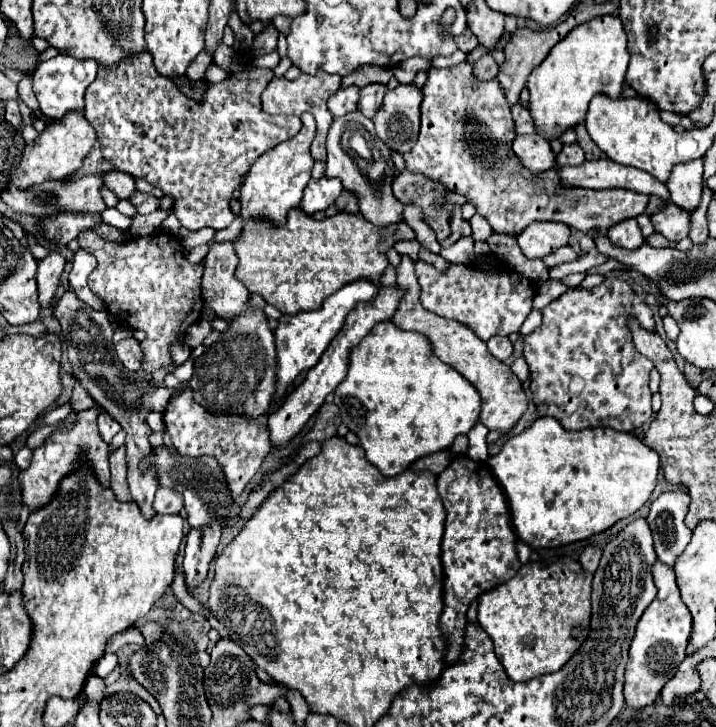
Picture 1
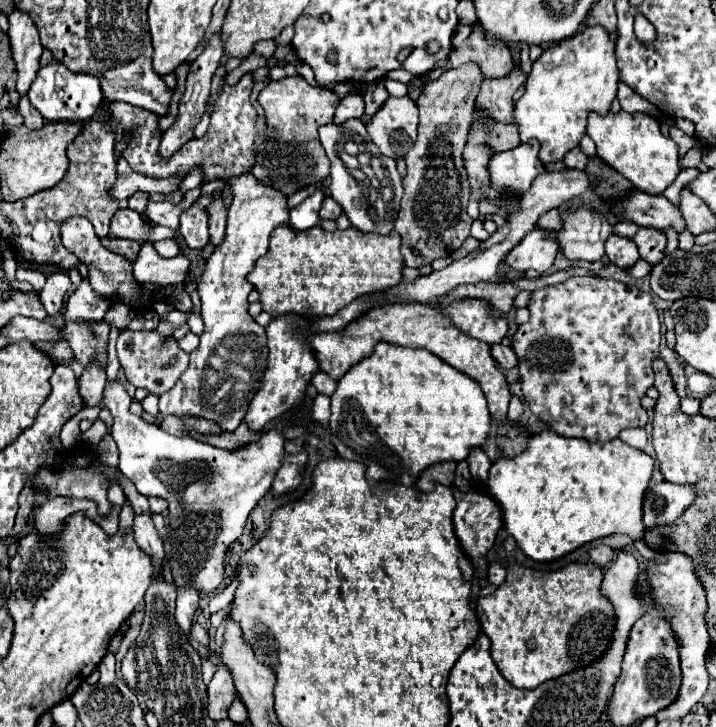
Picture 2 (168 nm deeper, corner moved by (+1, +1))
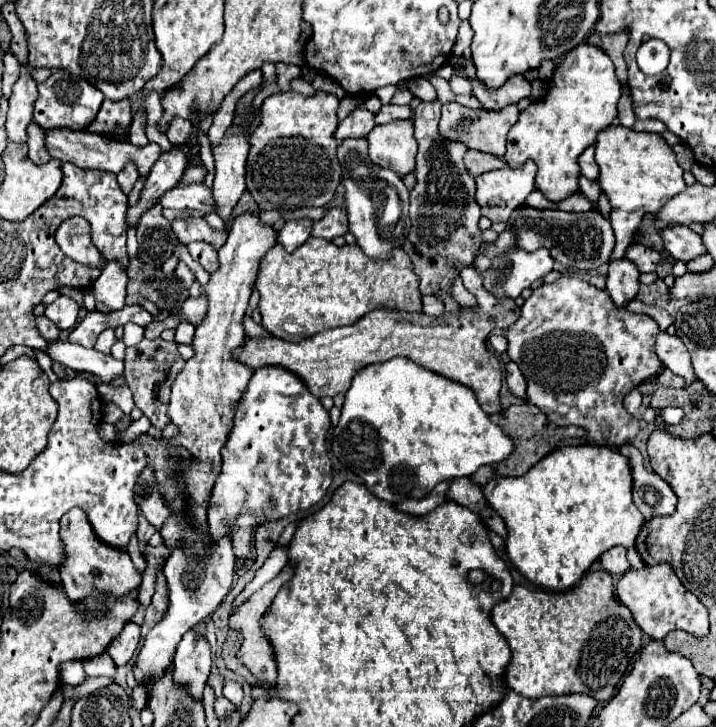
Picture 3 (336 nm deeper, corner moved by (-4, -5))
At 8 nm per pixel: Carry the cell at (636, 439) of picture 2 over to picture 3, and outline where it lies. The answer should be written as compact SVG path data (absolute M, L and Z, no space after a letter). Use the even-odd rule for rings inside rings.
M625 444L619 448L623 456L631 460L633 466L633 500L639 512L645 516L645 520L651 520L655 516L669 516L677 508L677 496L673 488L659 478L657 474L651 474L643 466L643 456L639 448L633 444Z

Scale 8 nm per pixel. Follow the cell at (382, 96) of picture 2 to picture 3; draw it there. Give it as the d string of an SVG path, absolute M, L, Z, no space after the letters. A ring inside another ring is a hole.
M383 104L379 114L375 114L375 124L387 124L391 120L399 118L411 118L413 112L409 106L395 106L395 104Z

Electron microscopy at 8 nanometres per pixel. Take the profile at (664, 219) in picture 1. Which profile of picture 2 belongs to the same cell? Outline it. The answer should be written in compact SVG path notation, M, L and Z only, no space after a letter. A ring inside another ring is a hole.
M640 228L634 236L632 242L638 246L640 258L646 260L650 266L658 264L662 260L662 252L666 248L666 234L658 232L654 228Z

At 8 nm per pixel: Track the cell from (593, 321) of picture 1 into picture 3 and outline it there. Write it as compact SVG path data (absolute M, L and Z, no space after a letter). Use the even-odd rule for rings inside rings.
M561 276L553 284L533 290L521 306L521 318L505 332L505 338L509 342L507 354L527 380L527 400L531 404L557 426L583 428L589 444L619 448L641 432L639 420L627 412L623 398L643 380L657 376L663 370L663 362L655 354L659 332L661 330L651 316L617 308L607 292L577 276Z

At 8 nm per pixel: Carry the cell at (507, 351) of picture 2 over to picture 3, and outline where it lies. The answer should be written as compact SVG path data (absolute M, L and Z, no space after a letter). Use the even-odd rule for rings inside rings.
M509 362L505 366L505 378L507 378L507 386L509 390L519 396L519 398L525 398L525 378L521 374L521 370L517 368L515 362Z

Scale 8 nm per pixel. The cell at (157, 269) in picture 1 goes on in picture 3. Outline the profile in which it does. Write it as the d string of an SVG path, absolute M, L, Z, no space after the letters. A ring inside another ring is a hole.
M73 216L69 220L65 220L57 232L55 232L57 244L63 250L65 256L73 258L79 264L87 264L87 266L95 266L101 268L105 266L105 258L103 254L97 250L97 246L91 240L91 226L85 218L81 216Z

